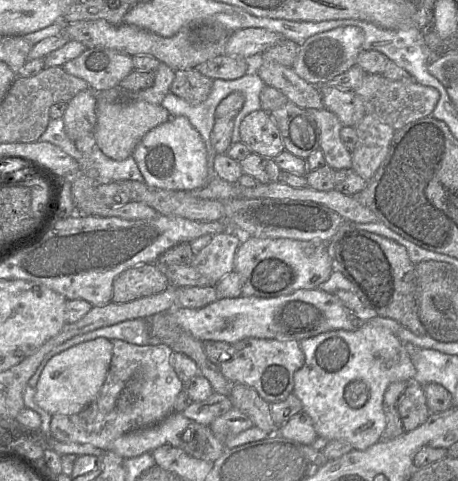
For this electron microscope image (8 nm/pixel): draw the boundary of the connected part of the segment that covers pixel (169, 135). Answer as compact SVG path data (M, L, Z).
M172 116L151 129L133 150L132 157L144 178L155 188L175 191L195 191L208 181L207 150L190 121L184 116Z

